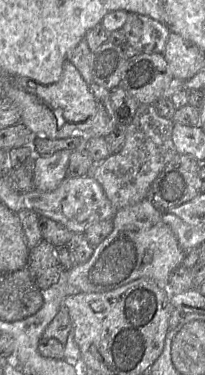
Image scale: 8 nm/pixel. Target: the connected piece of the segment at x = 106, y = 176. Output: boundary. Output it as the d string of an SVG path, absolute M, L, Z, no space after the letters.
M140 104L127 125L125 142L117 153L97 163L91 175L102 186L107 198L118 210L146 198L148 190L165 165L177 154L172 141L174 123L157 113L154 104Z

